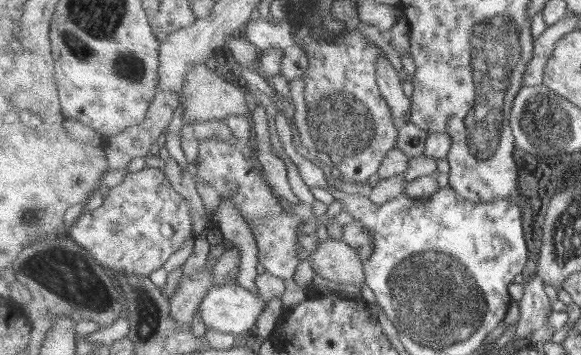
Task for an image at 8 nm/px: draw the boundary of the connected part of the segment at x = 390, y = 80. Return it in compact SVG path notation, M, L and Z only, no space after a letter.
M382 52L379 60L377 60L377 80L383 98L392 109L393 117L402 124L401 119L405 118L407 114L411 114L412 100L407 98L407 94L403 90L401 76L395 71L393 64L389 62L389 58L386 58L386 55Z

